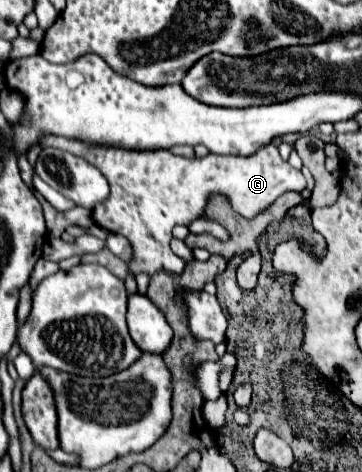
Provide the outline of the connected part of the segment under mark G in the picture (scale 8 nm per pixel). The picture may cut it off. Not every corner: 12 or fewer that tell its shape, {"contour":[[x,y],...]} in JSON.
{"contour":[[47,136],[97,166],[95,224],[123,234],[133,274],[181,274],[171,228],[213,194],[255,218],[307,186],[263,146],[183,158]]}

